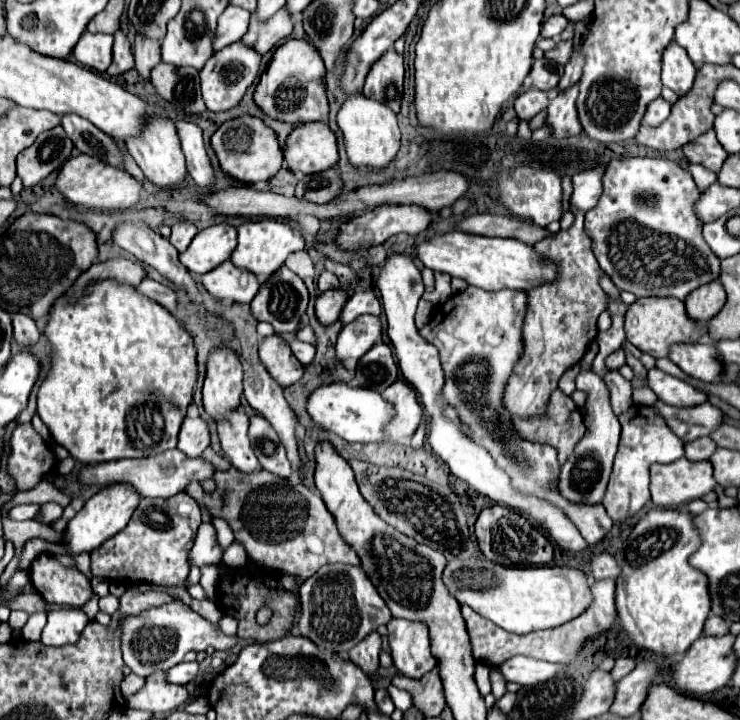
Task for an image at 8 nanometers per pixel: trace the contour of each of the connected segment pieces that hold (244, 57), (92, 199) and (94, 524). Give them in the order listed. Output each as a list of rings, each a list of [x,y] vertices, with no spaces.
[[[232,43],[220,51],[216,51],[208,63],[204,65],[204,69],[200,71],[200,79],[202,79],[202,97],[204,103],[210,111],[228,111],[232,107],[236,107],[246,89],[254,83],[256,75],[258,75],[258,67],[260,67],[260,55],[254,49],[248,49],[246,45]]]
[[[76,155],[76,157],[68,159],[62,165],[58,179],[56,179],[56,191],[60,191],[60,195],[68,203],[72,203],[76,207],[84,207],[84,209],[96,209],[96,211],[130,209],[136,205],[140,189],[142,189],[142,185],[134,177],[130,177],[126,171],[118,171],[88,155]]]
[[[110,485],[108,489],[100,489],[70,519],[70,523],[68,523],[66,531],[64,531],[66,551],[72,553],[72,555],[92,553],[94,549],[104,545],[110,537],[114,537],[116,533],[120,533],[128,525],[128,521],[130,521],[134,509],[138,507],[138,503],[140,503],[140,497],[138,497],[136,489],[132,489],[130,485]]]

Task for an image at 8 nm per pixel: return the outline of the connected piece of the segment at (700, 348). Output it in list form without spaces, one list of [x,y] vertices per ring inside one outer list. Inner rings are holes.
[[[678,343],[670,345],[668,357],[690,377],[706,383],[718,383],[722,377],[722,363],[716,357],[712,343]]]

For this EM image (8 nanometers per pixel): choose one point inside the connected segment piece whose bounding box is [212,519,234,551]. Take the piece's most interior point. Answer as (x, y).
(224, 535)

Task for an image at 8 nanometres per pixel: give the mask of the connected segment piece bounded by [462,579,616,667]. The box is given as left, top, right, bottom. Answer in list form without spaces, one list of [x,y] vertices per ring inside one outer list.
[[[602,579],[602,581],[594,581],[590,591],[594,601],[590,603],[590,607],[576,619],[556,627],[556,629],[546,629],[546,631],[534,631],[528,635],[516,635],[510,633],[506,629],[498,629],[496,625],[492,625],[488,619],[476,615],[476,611],[468,609],[468,605],[462,605],[462,617],[466,621],[468,627],[468,635],[470,635],[470,643],[472,643],[472,655],[478,663],[496,667],[500,663],[504,663],[508,657],[514,655],[528,655],[528,657],[536,657],[542,661],[552,661],[552,663],[570,663],[578,657],[582,643],[596,635],[602,633],[606,629],[610,629],[610,625],[616,619],[616,607],[614,607],[614,579]]]

